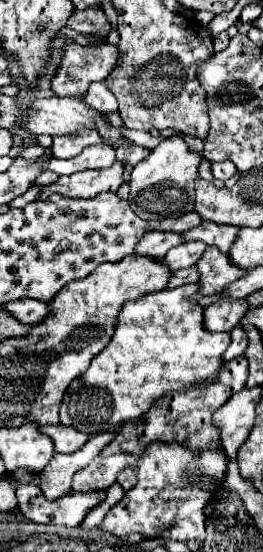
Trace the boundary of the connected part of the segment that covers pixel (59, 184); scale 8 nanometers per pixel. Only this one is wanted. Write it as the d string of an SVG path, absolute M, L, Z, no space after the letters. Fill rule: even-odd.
M116 160L104 170L84 170L72 176L60 176L54 184L42 188L40 200L58 192L68 198L92 198L100 192L116 192L124 182L124 162Z

